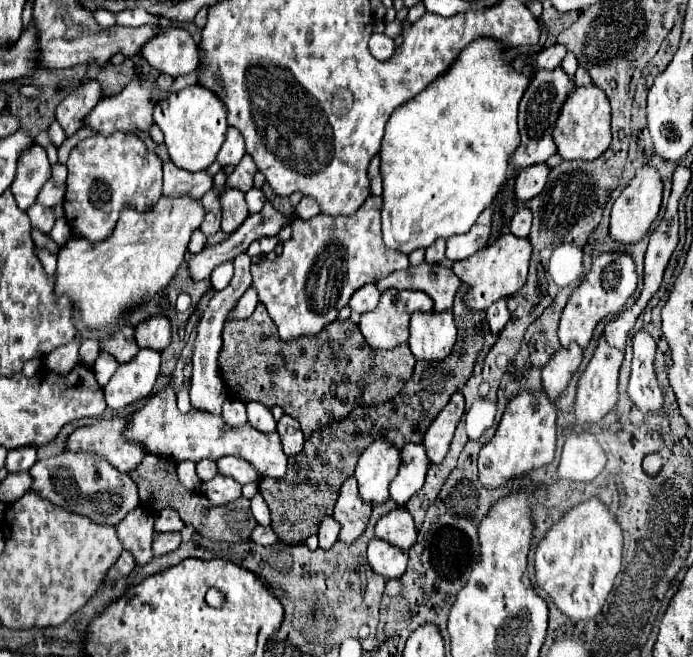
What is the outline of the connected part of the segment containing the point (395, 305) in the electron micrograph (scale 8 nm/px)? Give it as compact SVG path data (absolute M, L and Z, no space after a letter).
M386 290L382 292L382 300L378 304L376 310L366 312L360 316L360 332L364 336L364 340L378 350L390 350L398 344L404 344L408 338L408 324L410 324L410 316L420 310L420 312L432 312L434 310L434 302L430 300L430 296L426 296L420 290Z

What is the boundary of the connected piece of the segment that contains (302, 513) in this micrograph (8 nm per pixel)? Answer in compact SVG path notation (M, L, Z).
M462 286L460 296L452 308L458 340L446 360L440 360L438 364L416 364L412 380L394 400L372 408L356 408L350 412L350 416L346 416L346 420L340 420L330 428L322 428L322 432L314 432L314 436L306 440L298 458L290 458L290 468L282 480L260 480L258 488L272 512L272 528L278 532L280 540L286 544L298 544L312 534L318 534L320 522L326 516L332 516L338 490L346 476L354 474L354 466L360 454L376 440L386 440L396 448L404 448L410 442L422 442L428 426L448 404L450 396L466 384L466 380L472 376L478 352L482 352L484 336L490 332L486 310L472 310L466 306L466 294L468 288Z

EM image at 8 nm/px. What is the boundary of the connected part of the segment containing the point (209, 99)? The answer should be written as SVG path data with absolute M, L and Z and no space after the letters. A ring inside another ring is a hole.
M204 84L186 86L182 90L174 92L166 100L164 106L160 102L154 108L154 122L164 132L164 144L168 148L170 160L178 168L184 168L184 170L190 170L190 172L206 170L216 160L216 154L220 152L220 148L226 140L226 130L228 130L226 118L228 118L228 108Z

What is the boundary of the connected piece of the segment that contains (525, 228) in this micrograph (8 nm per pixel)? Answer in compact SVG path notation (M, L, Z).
M520 206L510 220L510 232L514 236L526 238L530 234L530 226L532 226L532 210L528 206Z

